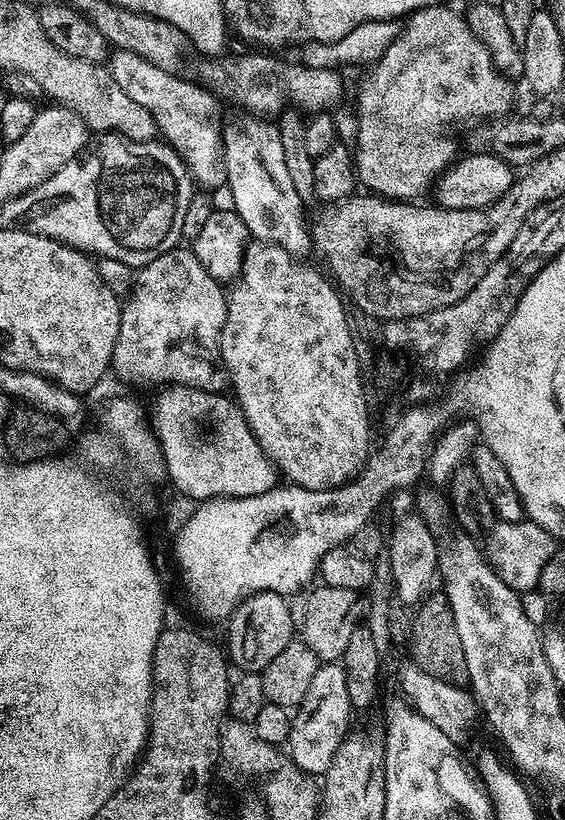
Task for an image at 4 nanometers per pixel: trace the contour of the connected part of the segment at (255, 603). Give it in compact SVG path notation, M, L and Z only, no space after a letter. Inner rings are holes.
M256 592L248 596L229 617L226 636L226 654L231 665L239 671L261 673L291 641L296 632L294 614L281 593Z

